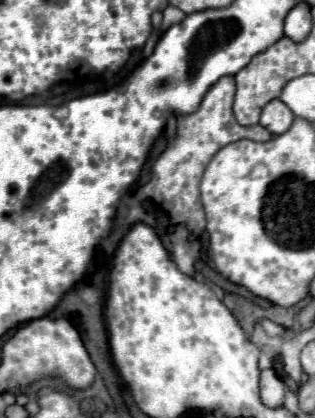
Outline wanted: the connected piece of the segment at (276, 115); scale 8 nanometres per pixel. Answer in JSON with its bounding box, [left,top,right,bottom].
[260,98,296,134]

